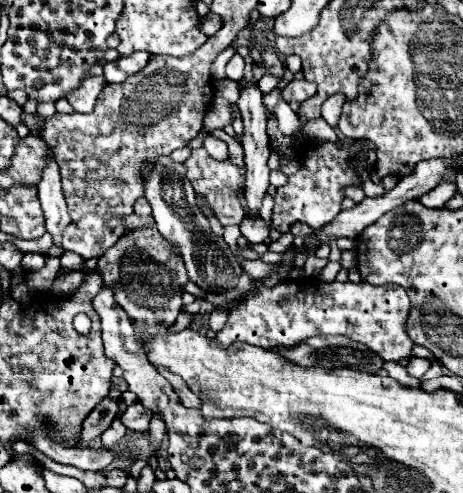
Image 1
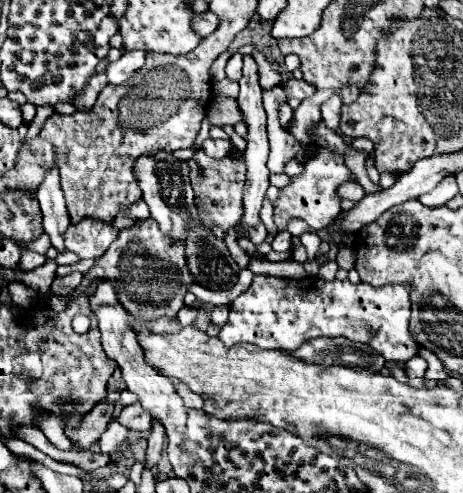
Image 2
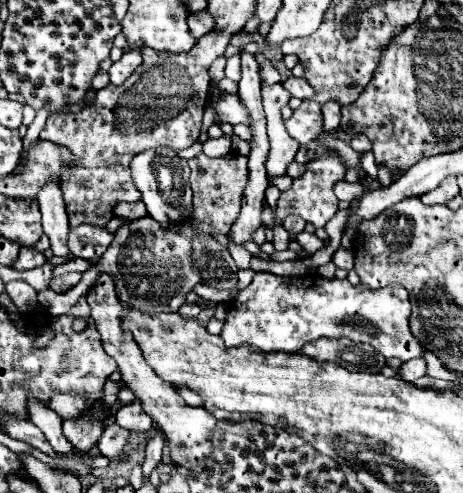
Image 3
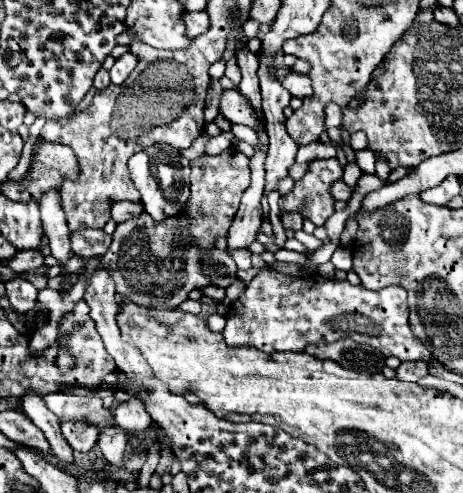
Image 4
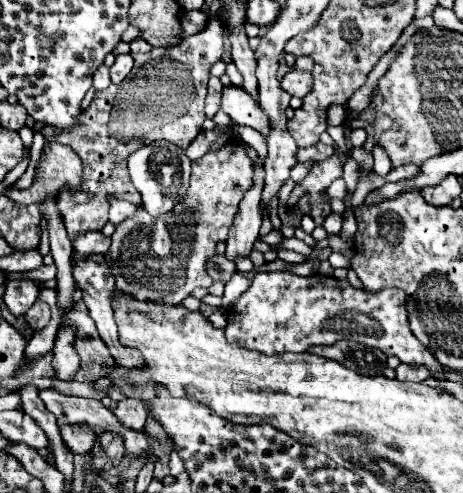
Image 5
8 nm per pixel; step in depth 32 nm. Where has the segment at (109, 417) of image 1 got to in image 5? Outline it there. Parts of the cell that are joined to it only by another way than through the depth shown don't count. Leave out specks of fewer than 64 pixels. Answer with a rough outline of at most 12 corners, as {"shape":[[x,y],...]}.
{"shape":[[64,426],[62,440],[72,454],[92,450],[96,434],[88,426]]}

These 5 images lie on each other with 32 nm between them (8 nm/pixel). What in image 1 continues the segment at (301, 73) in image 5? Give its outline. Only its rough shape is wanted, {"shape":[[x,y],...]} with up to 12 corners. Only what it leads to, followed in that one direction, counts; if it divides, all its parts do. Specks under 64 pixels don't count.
{"shape":[[292,80],[284,88],[286,102],[304,102],[316,94],[316,84]]}

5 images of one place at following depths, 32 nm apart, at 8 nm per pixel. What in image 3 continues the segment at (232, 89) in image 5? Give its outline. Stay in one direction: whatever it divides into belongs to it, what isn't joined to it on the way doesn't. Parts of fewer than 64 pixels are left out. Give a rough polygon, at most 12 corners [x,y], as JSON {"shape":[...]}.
{"shape":[[222,94],[216,104],[216,120],[250,124],[238,94]]}

